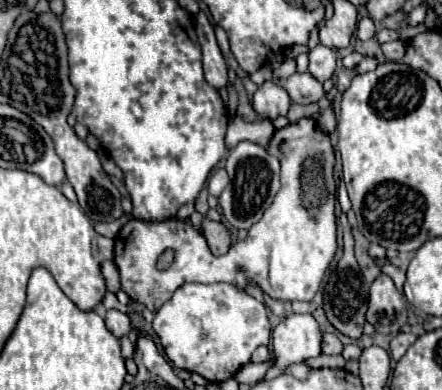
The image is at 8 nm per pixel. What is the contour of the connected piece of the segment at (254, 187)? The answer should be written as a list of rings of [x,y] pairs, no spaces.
[[[241,141],[235,149],[231,149],[225,169],[229,173],[231,187],[227,187],[219,195],[219,205],[223,207],[223,215],[231,227],[249,229],[261,219],[261,215],[273,203],[279,191],[279,161],[265,147],[251,141]]]

